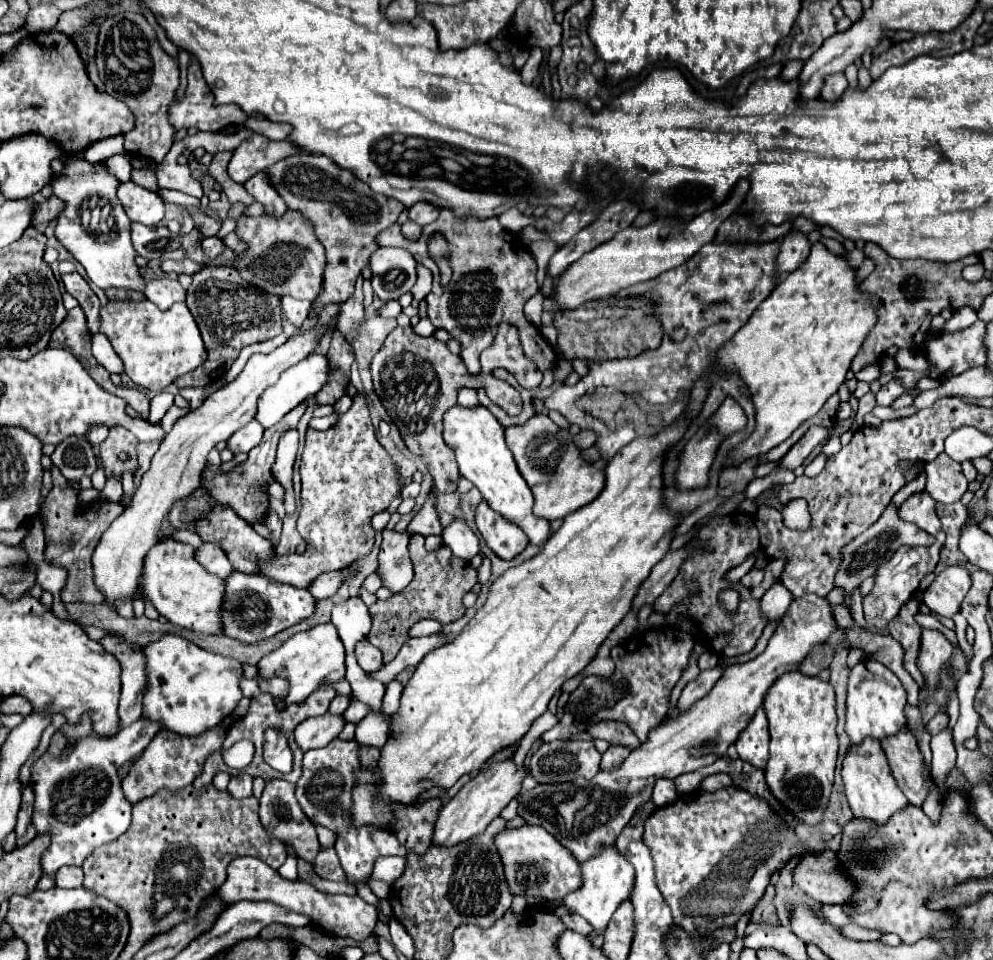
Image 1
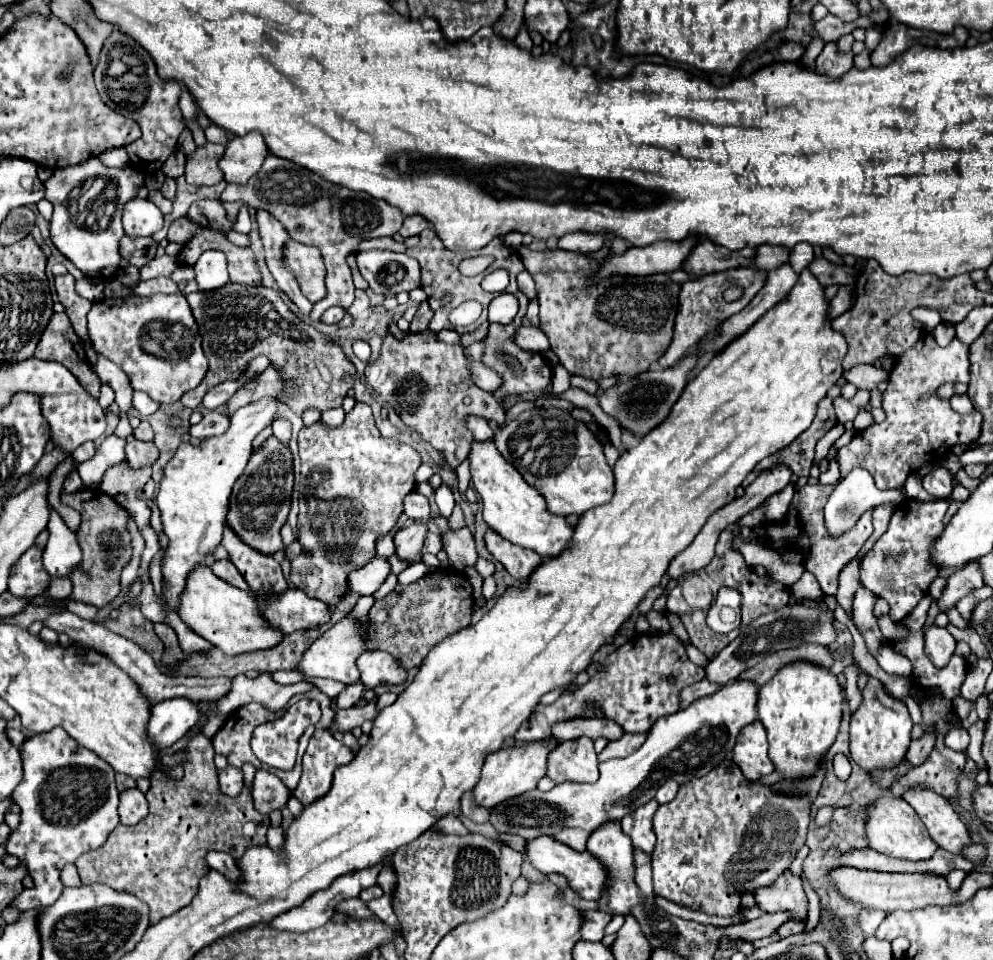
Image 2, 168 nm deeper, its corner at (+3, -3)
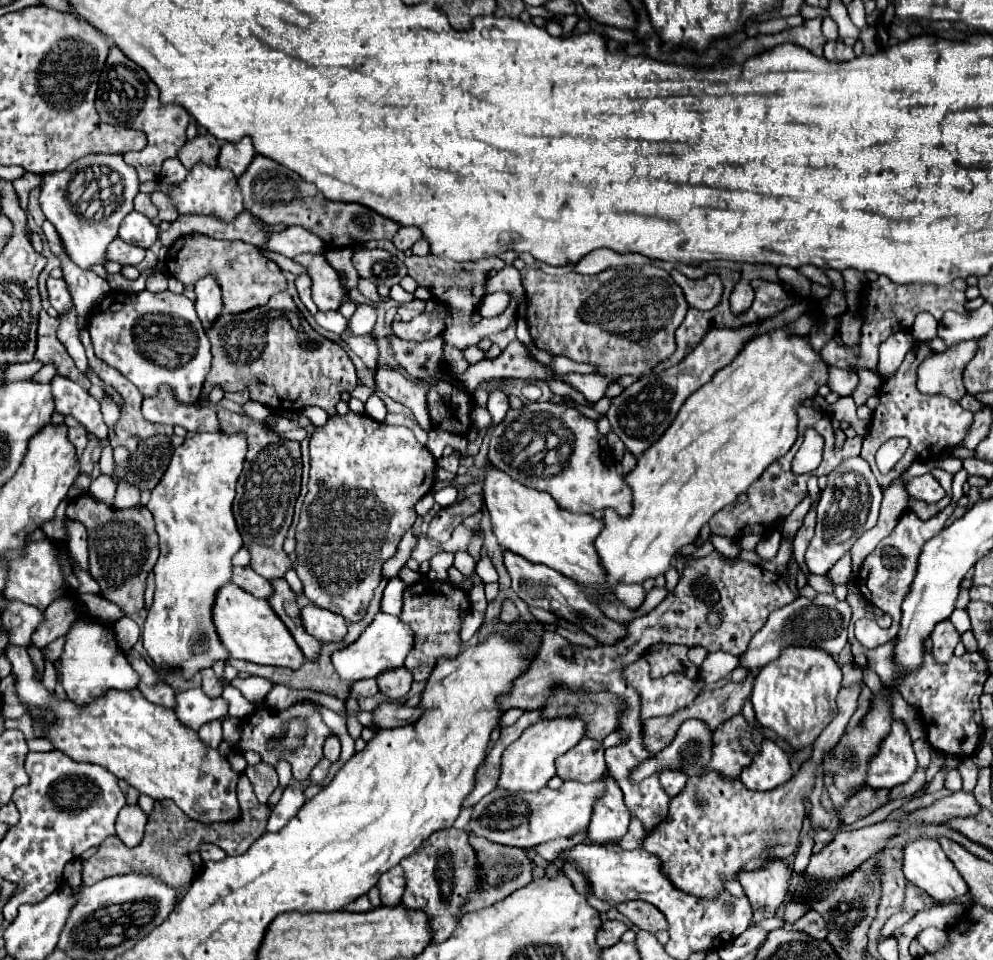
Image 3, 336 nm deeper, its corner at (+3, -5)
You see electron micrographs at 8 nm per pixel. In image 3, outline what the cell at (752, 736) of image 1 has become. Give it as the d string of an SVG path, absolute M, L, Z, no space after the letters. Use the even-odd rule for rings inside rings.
M766 740L762 744L762 752L740 774L740 782L748 790L768 792L786 784L792 776L794 772L790 768L790 756L780 750L772 740Z

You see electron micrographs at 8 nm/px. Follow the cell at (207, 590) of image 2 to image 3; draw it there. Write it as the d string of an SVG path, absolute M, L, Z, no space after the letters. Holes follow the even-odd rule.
M226 584L214 604L214 624L220 634L222 644L228 648L232 658L262 664L262 666L280 666L298 670L302 666L302 650L298 650L298 644L290 638L286 626L282 626L282 620L274 610L270 610L270 604L266 600L254 598L252 594L242 592L234 584Z

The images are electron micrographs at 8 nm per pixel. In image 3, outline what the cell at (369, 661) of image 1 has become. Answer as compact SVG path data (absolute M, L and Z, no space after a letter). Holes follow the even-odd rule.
M398 668L398 670L390 670L382 676L378 676L378 684L380 684L380 692L384 696L388 696L390 700L400 700L408 694L408 690L412 686L412 678L406 668Z

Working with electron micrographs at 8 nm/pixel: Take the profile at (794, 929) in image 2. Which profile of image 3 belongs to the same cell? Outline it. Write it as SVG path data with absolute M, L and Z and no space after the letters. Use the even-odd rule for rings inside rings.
M810 910L806 912L802 918L798 918L794 922L794 928L796 930L802 930L814 938L826 938L828 934L828 926L826 926L826 920L816 912L816 910Z

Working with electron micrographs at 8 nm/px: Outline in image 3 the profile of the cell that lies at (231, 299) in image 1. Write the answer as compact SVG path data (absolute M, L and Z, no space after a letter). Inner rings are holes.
M278 292L278 294L274 294L274 296L270 298L270 302L268 302L266 306L262 306L262 308L254 308L254 310L242 312L242 314L222 314L222 316L214 322L214 326L208 330L208 338L210 338L210 342L212 342L212 370L210 370L210 374L206 376L206 382L204 382L204 388L202 388L202 398L208 396L208 392L214 388L214 384L220 384L224 390L230 390L230 392L248 390L248 392L250 392L250 398L252 398L254 402L260 402L260 404L264 404L264 406L268 406L268 408L278 410L278 412L300 412L300 410L306 408L306 406L320 406L320 408L326 410L330 416L334 416L334 414L336 414L336 402L340 400L340 394L342 394L342 392L352 392L352 390L356 388L356 384L358 384L356 370L354 370L354 364L350 362L348 354L346 354L336 342L332 342L332 340L328 340L328 338L324 338L324 336L320 336L320 334L306 322L306 318L302 316L302 312L298 310L298 306L294 304L294 300L292 300L292 296L290 296L288 292Z

